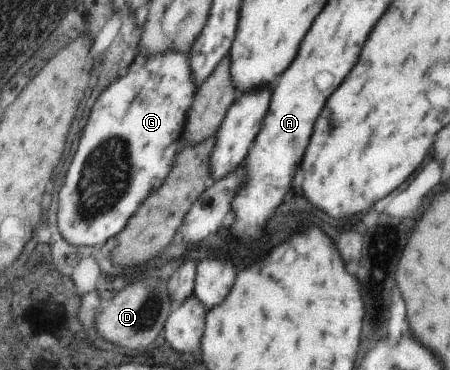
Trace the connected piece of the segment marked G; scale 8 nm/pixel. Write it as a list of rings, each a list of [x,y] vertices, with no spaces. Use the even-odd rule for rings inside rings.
[[[184,53],[148,55],[100,93],[90,110],[88,123],[82,129],[80,143],[58,195],[57,223],[61,236],[68,243],[81,250],[92,249],[92,245],[96,245],[97,251],[110,237],[121,233],[126,221],[142,202],[165,182],[176,165],[174,157],[177,157],[178,141],[184,131],[188,109],[196,101],[194,93],[196,85],[192,79],[192,69],[188,55]]]

